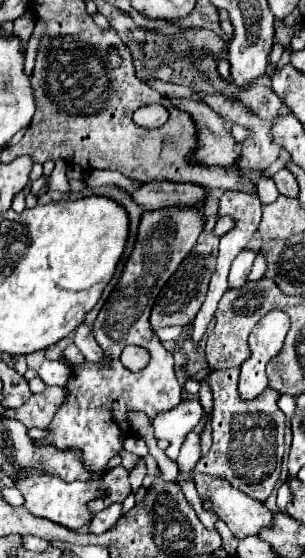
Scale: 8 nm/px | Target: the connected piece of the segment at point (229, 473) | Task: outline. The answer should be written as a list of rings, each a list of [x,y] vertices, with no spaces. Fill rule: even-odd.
[[[239,369],[211,371],[209,375],[209,387],[213,393],[213,415],[211,415],[213,445],[209,453],[199,459],[195,471],[191,471],[191,477],[199,473],[211,477],[223,477],[251,499],[263,503],[271,495],[279,479],[283,447],[285,447],[283,445],[285,415],[277,407],[279,393],[271,389],[265,389],[259,395],[259,399],[241,401],[237,393],[237,379],[239,379]]]

